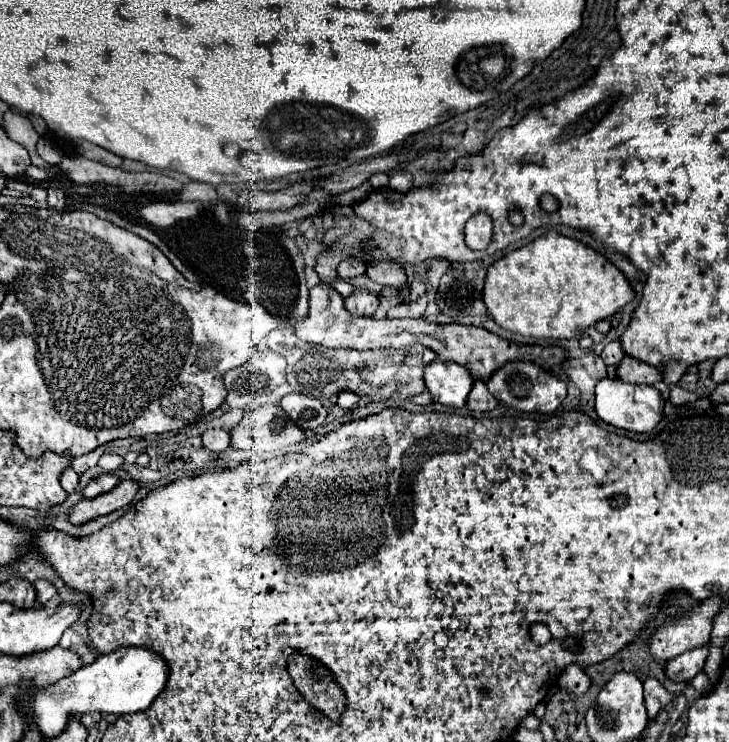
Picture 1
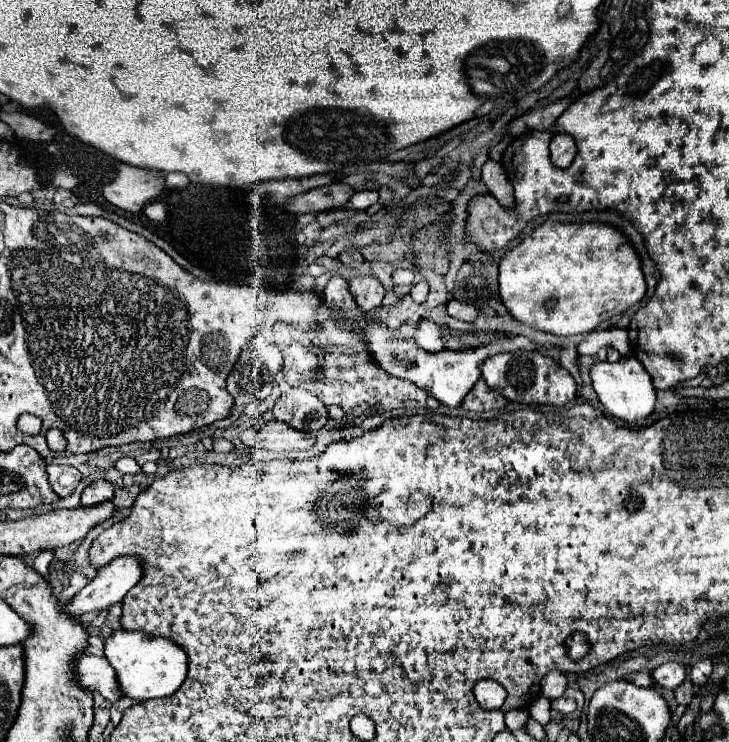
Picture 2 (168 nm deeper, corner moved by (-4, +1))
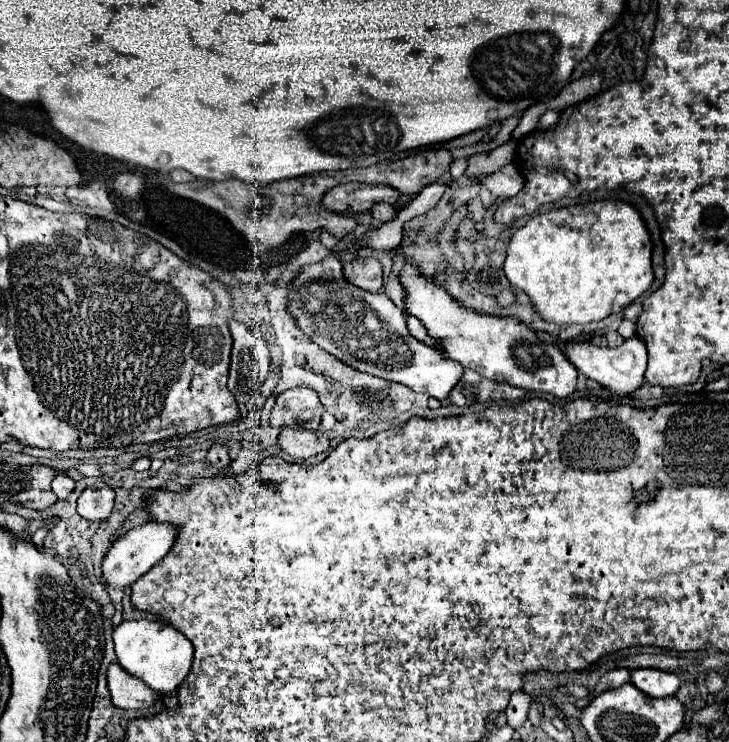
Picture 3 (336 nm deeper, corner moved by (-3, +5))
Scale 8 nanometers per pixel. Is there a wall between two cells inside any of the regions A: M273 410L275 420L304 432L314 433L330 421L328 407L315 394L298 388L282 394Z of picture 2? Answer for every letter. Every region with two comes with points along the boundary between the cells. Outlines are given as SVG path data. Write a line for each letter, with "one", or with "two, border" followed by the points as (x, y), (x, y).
A: one

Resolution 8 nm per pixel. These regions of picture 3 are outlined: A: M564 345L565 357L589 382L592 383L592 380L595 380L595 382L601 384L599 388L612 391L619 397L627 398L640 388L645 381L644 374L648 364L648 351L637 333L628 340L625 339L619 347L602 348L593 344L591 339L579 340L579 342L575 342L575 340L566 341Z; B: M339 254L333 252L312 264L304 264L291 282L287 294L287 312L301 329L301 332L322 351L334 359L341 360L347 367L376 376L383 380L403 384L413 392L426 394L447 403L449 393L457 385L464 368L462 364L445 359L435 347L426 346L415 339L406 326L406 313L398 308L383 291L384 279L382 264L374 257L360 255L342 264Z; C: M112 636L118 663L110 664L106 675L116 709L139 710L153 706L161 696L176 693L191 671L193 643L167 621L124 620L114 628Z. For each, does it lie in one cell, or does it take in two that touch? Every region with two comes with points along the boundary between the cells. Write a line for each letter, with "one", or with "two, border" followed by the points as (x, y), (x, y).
A: one
B: two, border (342, 264), (341, 271), (344, 277), (351, 283), (368, 291), (382, 290)
C: two, border (118, 663), (139, 678), (161, 695)

